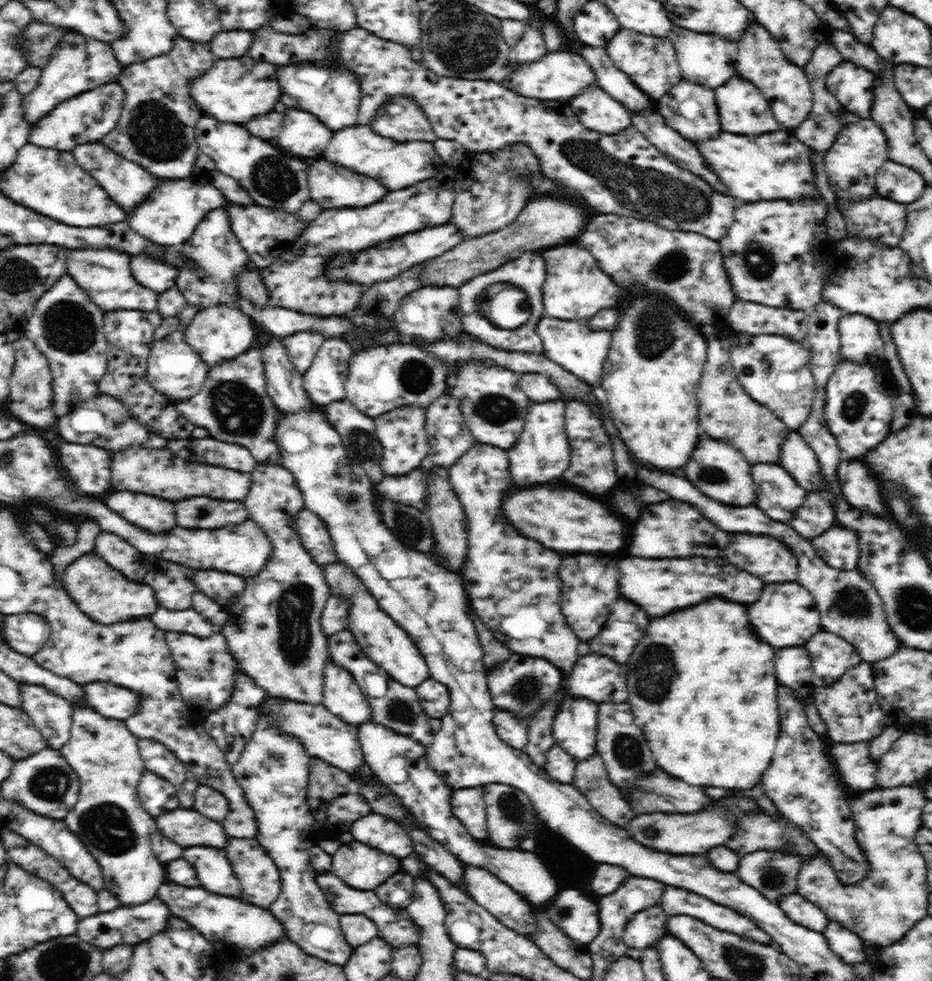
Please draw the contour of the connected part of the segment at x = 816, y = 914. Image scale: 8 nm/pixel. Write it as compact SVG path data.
M797 892L784 894L782 898L774 901L783 909L788 919L795 921L796 924L804 925L806 928L821 933L824 926L828 924L827 914Z

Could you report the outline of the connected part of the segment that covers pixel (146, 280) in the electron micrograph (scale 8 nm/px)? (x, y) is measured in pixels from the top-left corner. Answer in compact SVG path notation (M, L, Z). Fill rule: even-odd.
M138 254L138 256L132 256L132 274L142 286L154 292L163 293L174 286L178 270L152 256Z

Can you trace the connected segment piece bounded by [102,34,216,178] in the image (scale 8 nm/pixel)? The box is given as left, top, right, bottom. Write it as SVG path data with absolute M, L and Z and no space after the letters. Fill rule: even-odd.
M177 34L172 50L160 56L154 56L144 62L135 62L123 66L119 78L115 81L124 89L123 110L116 128L104 136L104 144L110 146L114 152L122 154L132 162L143 166L150 174L158 178L186 178L192 174L200 174L196 167L196 156L200 150L196 148L195 126L200 117L204 116L190 93L194 80L203 75L216 61L206 46L191 43L184 36Z

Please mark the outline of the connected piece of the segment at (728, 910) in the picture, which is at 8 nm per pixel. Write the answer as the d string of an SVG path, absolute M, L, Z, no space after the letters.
M665 885L659 906L663 908L668 917L678 916L678 914L696 916L696 919L709 925L712 924L712 928L720 929L720 931L751 938L758 944L773 943L773 937L766 934L765 930L762 930L743 913L732 910L732 907L716 904L716 901L712 902L708 897L696 896L682 888Z

